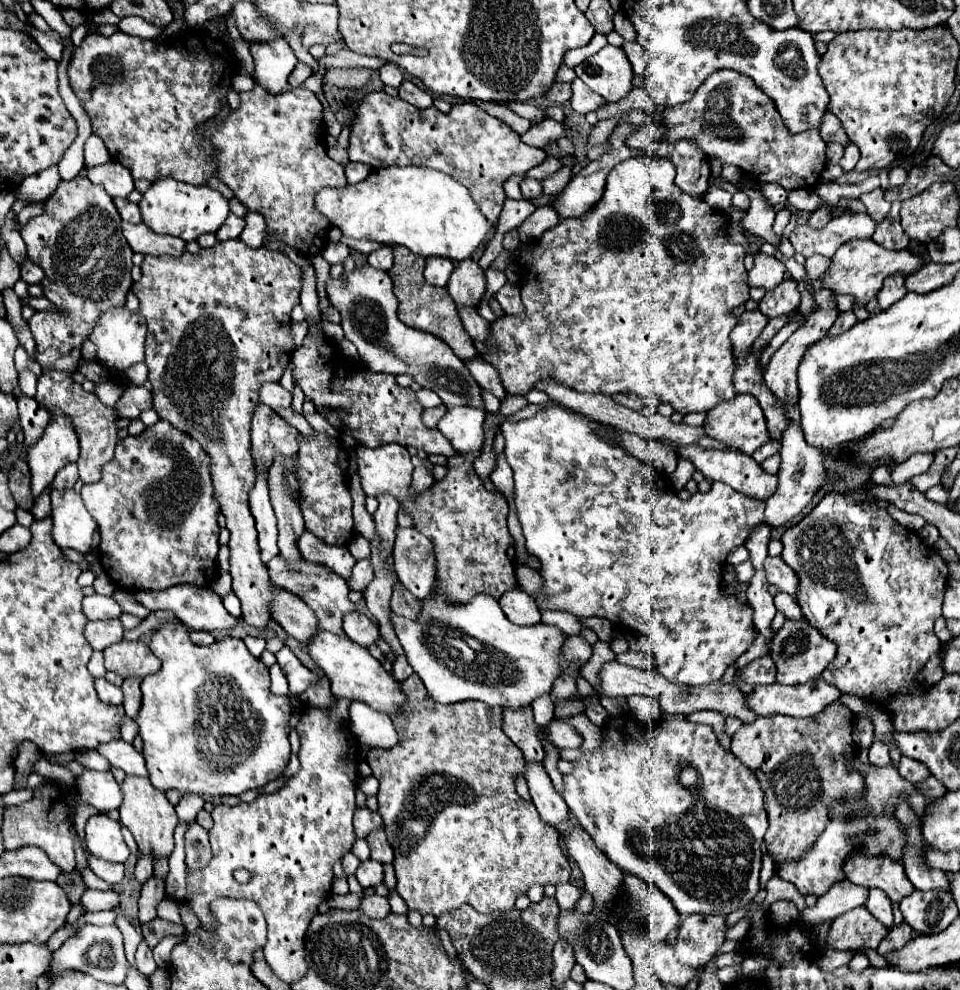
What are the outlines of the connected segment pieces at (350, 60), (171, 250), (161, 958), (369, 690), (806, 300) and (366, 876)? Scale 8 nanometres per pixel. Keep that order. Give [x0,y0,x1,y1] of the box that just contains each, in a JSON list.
[[318,48,386,70],[121,221,185,257],[153,934,184,970],[307,629,405,715],[797,281,816,316],[355,859,383,887]]

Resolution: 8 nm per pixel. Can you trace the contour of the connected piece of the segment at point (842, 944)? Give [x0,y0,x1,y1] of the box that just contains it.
[825,907,887,949]

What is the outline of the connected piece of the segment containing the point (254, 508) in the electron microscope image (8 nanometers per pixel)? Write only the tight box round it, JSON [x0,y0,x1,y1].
[249,469,279,561]

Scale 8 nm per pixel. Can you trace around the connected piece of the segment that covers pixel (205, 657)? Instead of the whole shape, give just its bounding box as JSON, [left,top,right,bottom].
[135,623,291,795]

